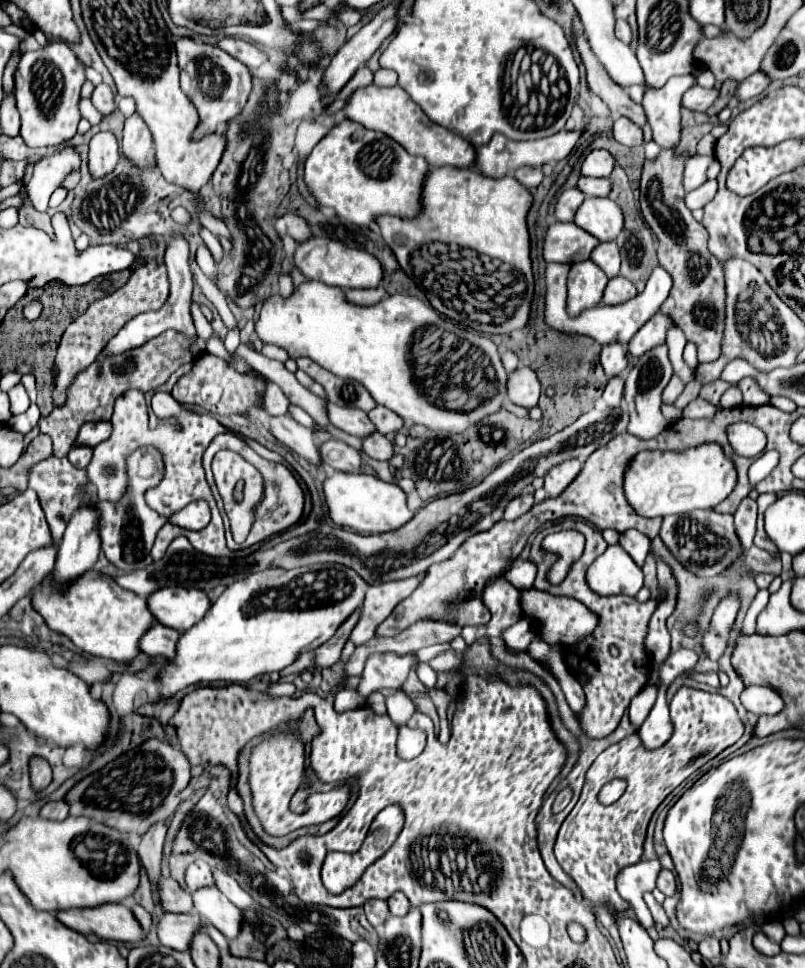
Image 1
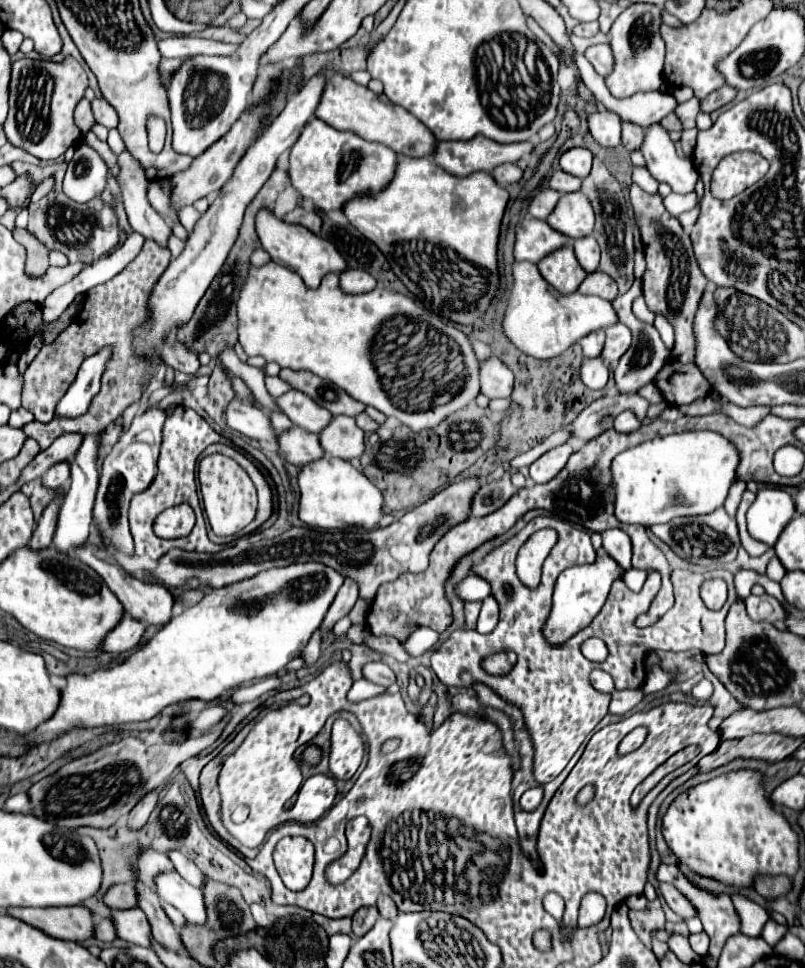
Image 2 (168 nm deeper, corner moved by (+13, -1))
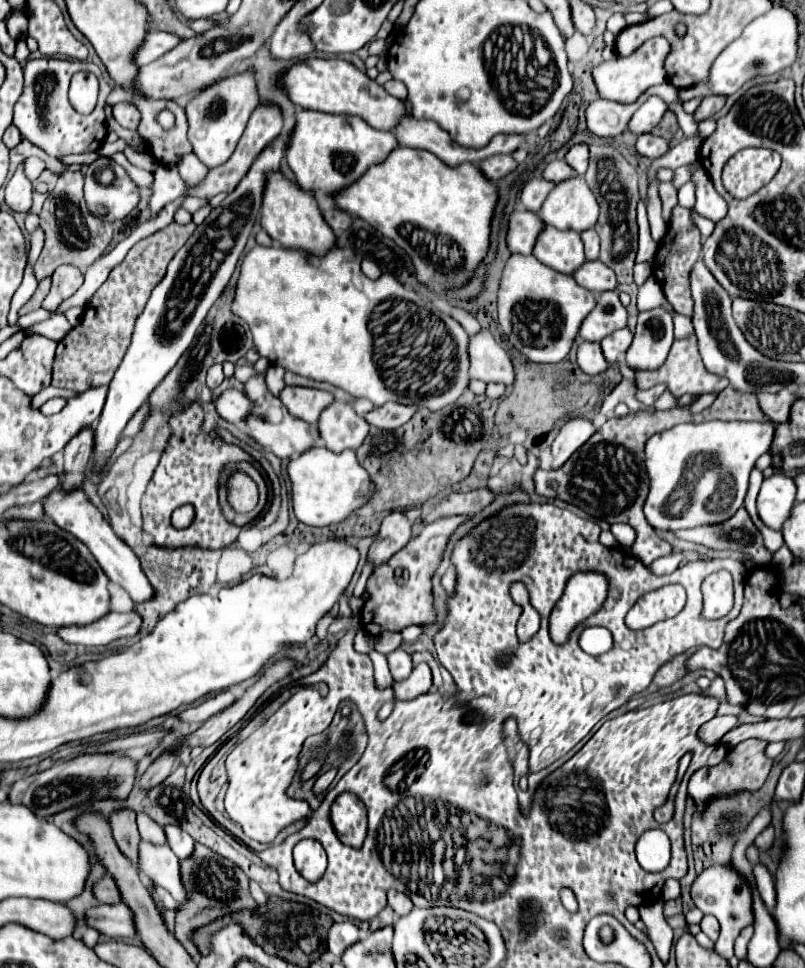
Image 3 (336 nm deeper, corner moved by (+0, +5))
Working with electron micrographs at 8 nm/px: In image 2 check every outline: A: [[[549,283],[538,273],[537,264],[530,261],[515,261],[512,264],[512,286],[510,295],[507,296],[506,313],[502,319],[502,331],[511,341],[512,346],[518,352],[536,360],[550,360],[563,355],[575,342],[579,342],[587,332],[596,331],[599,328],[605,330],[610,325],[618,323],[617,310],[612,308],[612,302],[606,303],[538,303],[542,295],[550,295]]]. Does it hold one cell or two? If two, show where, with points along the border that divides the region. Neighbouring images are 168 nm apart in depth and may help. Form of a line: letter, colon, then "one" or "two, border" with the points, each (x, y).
A: one

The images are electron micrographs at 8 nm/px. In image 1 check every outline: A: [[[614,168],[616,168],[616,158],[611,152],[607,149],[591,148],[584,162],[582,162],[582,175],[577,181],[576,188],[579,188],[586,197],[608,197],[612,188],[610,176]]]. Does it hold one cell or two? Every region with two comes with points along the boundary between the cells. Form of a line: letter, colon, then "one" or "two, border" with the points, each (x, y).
A: two, border (582, 175), (596, 177), (609, 178)

